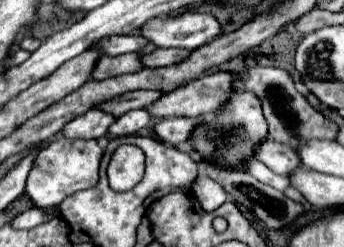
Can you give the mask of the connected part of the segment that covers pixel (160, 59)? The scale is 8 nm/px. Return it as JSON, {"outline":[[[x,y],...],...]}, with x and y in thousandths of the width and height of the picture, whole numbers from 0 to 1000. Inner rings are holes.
{"outline":[[[453,198],[430,223],[413,223],[419,271],[471,271],[471,263],[506,263],[529,239],[541,239],[552,215],[541,198]]]}

